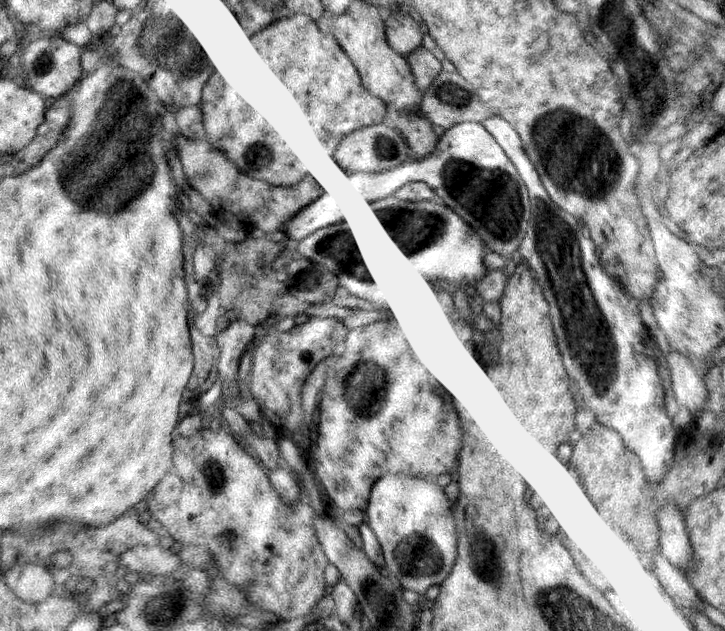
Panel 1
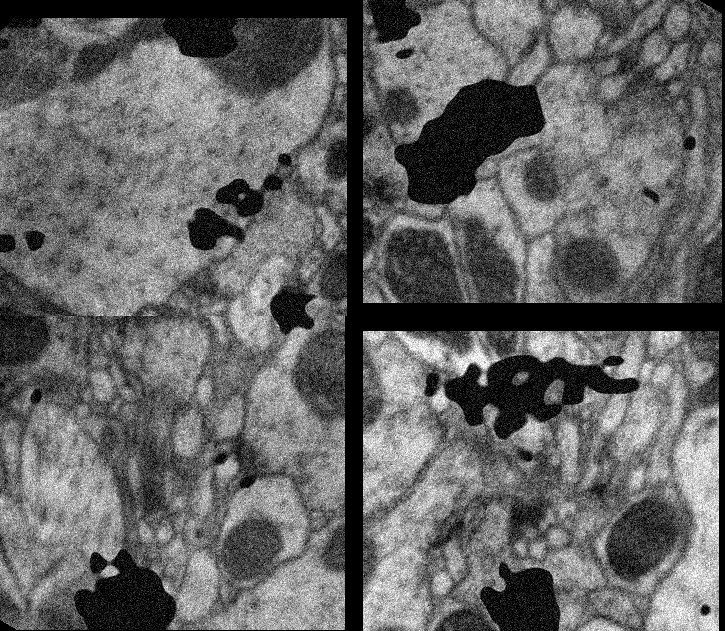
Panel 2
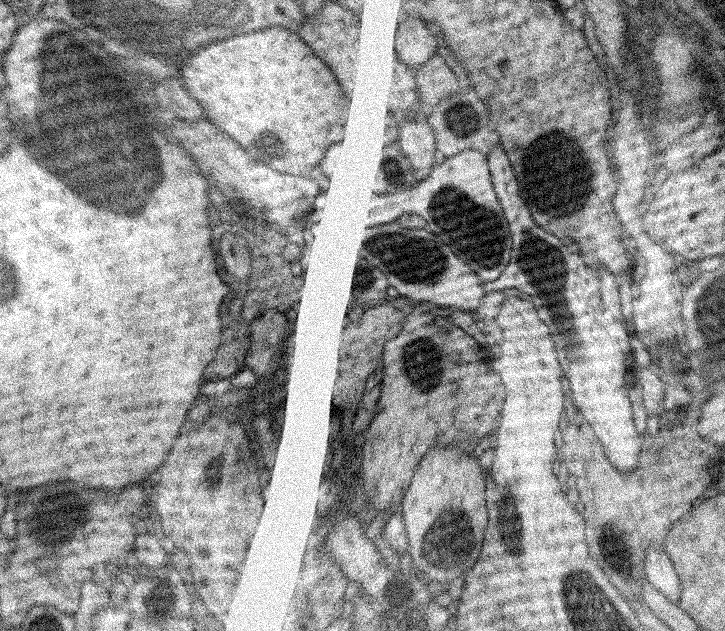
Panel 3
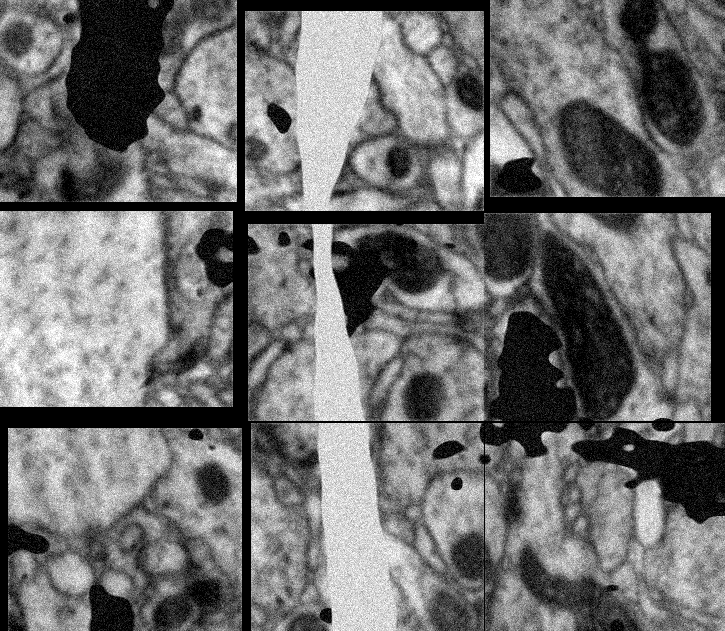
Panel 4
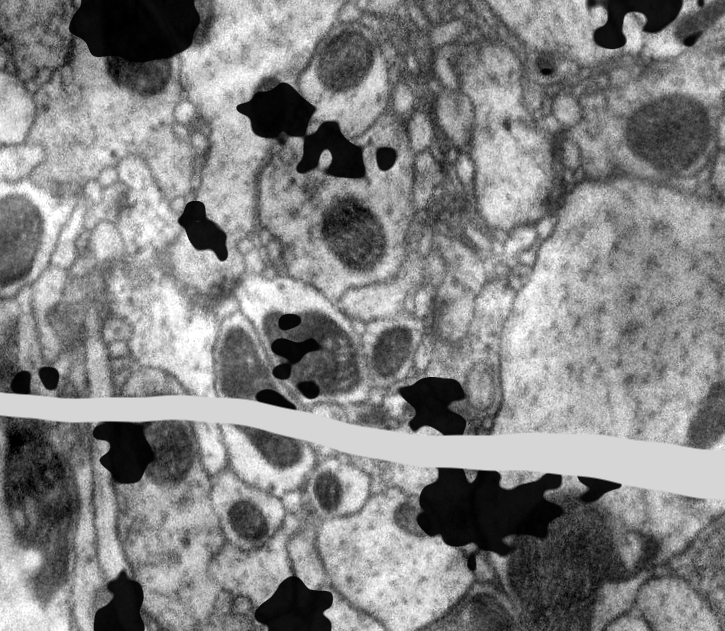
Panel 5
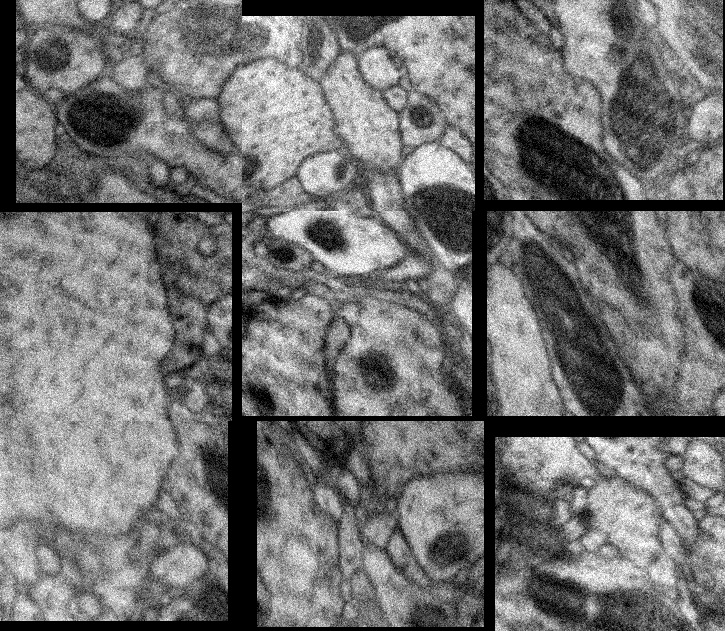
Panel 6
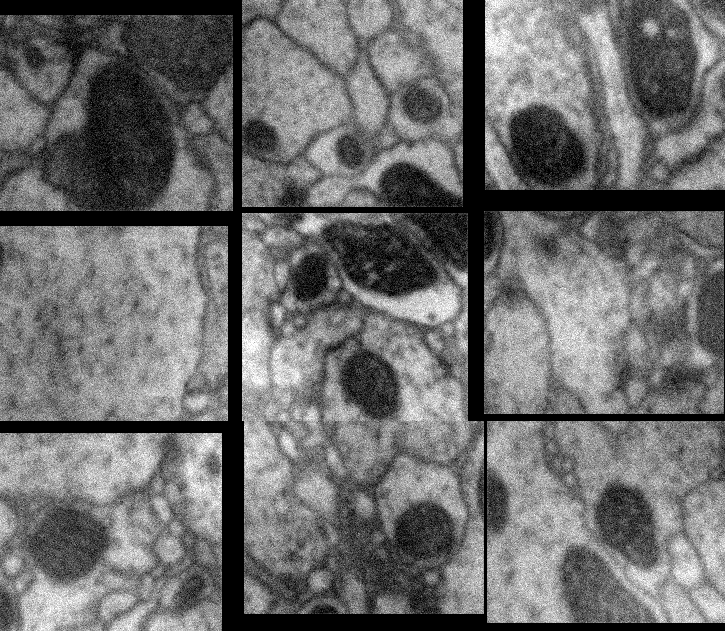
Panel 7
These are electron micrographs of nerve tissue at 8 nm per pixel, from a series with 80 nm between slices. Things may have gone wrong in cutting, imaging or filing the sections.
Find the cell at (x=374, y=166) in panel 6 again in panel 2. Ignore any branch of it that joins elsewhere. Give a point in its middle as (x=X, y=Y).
(x=513, y=20)

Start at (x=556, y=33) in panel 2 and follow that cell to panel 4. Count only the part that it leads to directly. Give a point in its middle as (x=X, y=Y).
(x=421, y=30)

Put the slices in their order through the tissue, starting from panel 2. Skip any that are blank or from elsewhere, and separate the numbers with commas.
2, 5, 7, 3, 1, 4, 6

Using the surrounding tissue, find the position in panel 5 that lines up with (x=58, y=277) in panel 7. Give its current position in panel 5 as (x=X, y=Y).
(x=642, y=393)

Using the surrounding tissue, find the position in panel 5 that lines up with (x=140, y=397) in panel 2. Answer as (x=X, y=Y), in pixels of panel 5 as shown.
(x=525, y=125)

